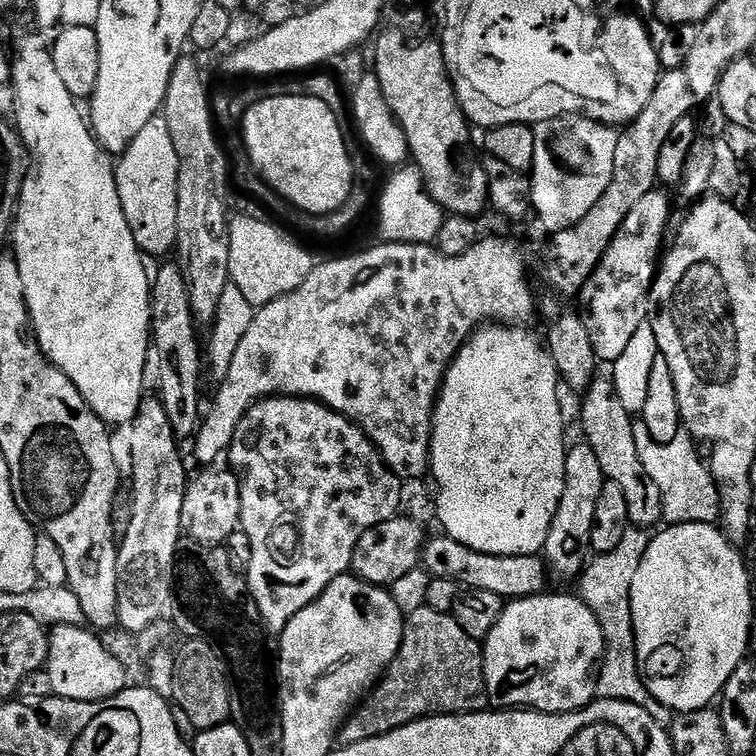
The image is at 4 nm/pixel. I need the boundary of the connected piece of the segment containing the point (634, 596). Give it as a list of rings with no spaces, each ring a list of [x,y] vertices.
[[[697,522],[685,524],[673,524],[665,527],[665,532],[653,535],[648,542],[648,549],[644,552],[642,562],[638,562],[638,570],[634,574],[634,582],[630,586],[630,610],[632,611],[632,625],[634,626],[634,638],[636,639],[636,661],[640,667],[640,675],[644,677],[644,685],[662,706],[671,708],[673,713],[702,712],[709,707],[708,704],[721,695],[727,680],[735,672],[735,668],[745,661],[749,655],[748,646],[752,634],[754,622],[754,594],[752,592],[752,580],[748,568],[744,565],[742,552],[727,539],[719,527],[715,528],[711,522]]]

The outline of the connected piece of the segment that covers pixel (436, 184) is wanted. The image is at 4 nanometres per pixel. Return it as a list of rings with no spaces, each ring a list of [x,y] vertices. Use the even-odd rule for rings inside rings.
[[[412,8],[401,16],[396,16],[388,25],[379,29],[376,40],[376,68],[374,75],[382,86],[382,94],[396,115],[396,121],[406,134],[406,142],[415,167],[424,178],[424,186],[434,198],[434,202],[445,213],[454,216],[479,217],[483,208],[489,207],[488,175],[483,163],[472,157],[472,136],[468,133],[470,121],[460,108],[460,99],[456,96],[454,81],[444,63],[444,49],[441,41],[432,33],[432,24],[420,8]]]

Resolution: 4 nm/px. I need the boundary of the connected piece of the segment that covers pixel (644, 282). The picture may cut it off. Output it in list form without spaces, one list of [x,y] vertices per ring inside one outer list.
[[[660,190],[646,194],[646,198],[642,198],[642,202],[638,202],[630,214],[626,214],[622,226],[618,226],[618,234],[614,234],[594,274],[579,292],[578,300],[584,303],[584,325],[590,334],[597,361],[615,362],[622,350],[630,346],[634,330],[638,330],[638,326],[649,319],[650,301],[654,296],[658,265],[666,248],[668,219],[671,216],[672,204]]]

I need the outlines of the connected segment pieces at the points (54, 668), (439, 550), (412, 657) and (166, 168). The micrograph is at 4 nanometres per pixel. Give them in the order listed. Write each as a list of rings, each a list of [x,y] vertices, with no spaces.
[[[55,625],[48,633],[48,685],[63,700],[98,702],[117,696],[129,687],[126,670],[114,655],[106,650],[95,631],[84,626]]]
[[[439,534],[427,541],[422,553],[422,567],[429,577],[437,580],[453,580],[461,589],[477,592],[486,590],[498,594],[506,602],[521,600],[527,596],[538,596],[545,591],[544,583],[550,580],[550,572],[545,561],[539,555],[534,556],[499,556],[482,554],[462,546],[447,534]]]
[[[425,606],[407,613],[404,637],[392,667],[344,721],[338,740],[341,745],[357,744],[423,720],[425,716],[483,712],[488,707],[481,641],[466,634],[455,616]]]
[[[162,114],[152,116],[119,160],[115,165],[116,185],[134,244],[149,257],[169,255],[175,249],[177,238],[178,158]]]

